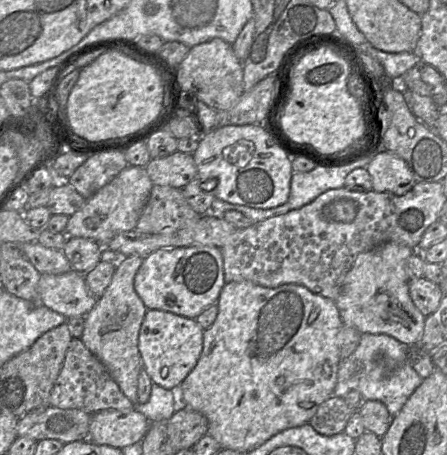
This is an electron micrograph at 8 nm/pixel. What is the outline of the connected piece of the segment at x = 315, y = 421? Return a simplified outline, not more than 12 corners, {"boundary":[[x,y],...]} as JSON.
{"boundary":[[343,397],[319,405],[309,424],[321,435],[344,431],[358,409]]}

